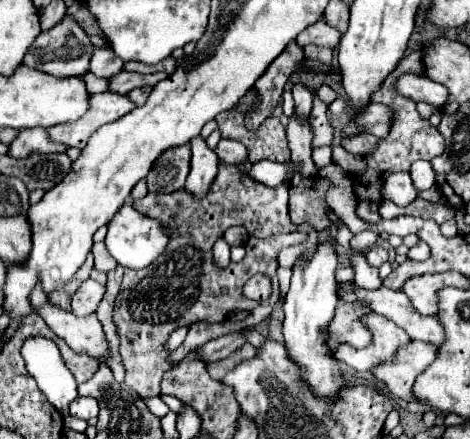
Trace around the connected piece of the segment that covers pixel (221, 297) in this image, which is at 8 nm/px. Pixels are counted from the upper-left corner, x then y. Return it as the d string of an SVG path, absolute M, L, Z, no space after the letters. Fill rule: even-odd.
M220 160L214 188L210 188L202 200L194 200L186 190L176 190L170 194L148 192L142 200L132 202L138 212L158 218L166 228L170 228L170 244L154 264L144 270L124 272L122 288L116 298L118 306L114 308L114 322L120 336L120 354L126 366L124 384L132 388L140 398L152 398L160 394L162 374L172 368L168 362L168 352L162 348L162 344L172 334L172 330L180 326L192 326L196 322L224 322L226 316L230 316L234 310L254 310L258 306L254 300L268 300L271 293L272 298L268 304L276 304L280 298L276 278L278 252L286 246L302 244L308 238L306 232L296 232L298 228L290 222L288 200L287 184L270 188L240 172L238 166ZM232 226L244 226L248 234L256 238L272 238L248 240L246 256L242 262L232 262L228 268L218 268L214 264L212 246ZM262 274L272 280L276 292L272 292L270 280Z

